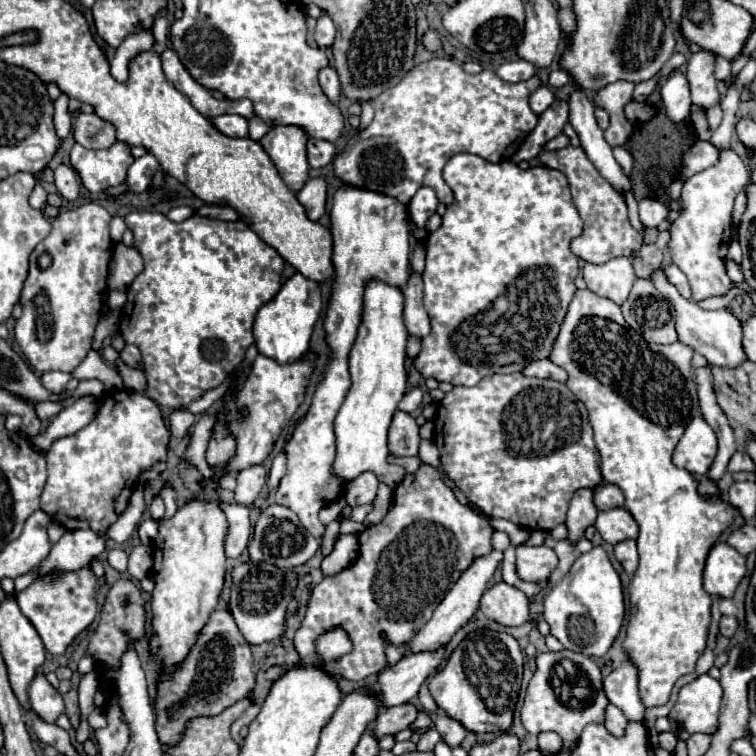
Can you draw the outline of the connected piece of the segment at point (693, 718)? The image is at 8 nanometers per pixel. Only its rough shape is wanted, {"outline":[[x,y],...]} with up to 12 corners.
{"outline":[[701,675],[679,691],[669,717],[687,733],[719,727],[721,683]]}

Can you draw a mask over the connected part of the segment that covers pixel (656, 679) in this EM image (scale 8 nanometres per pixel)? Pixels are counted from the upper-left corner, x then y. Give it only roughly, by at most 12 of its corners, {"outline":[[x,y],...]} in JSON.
{"outline":[[575,291],[549,355],[639,525],[625,653],[645,707],[705,651],[737,509],[673,449],[693,347]]}

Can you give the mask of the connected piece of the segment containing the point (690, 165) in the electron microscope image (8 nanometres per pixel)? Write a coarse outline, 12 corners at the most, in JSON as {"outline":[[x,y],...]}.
{"outline":[[695,143],[683,155],[683,177],[717,163],[717,147]]}

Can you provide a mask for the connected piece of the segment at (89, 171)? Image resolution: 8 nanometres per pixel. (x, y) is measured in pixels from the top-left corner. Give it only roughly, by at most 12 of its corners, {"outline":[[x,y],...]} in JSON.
{"outline":[[121,141],[103,151],[71,149],[89,193],[125,183],[133,161]]}

